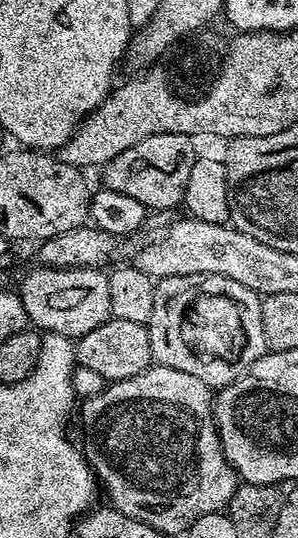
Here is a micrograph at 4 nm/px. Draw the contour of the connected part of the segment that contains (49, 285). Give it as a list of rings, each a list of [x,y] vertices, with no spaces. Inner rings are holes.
[[[34,266],[23,278],[22,285],[17,285],[16,291],[24,302],[27,321],[43,333],[55,332],[77,338],[111,319],[108,275],[102,268]]]

